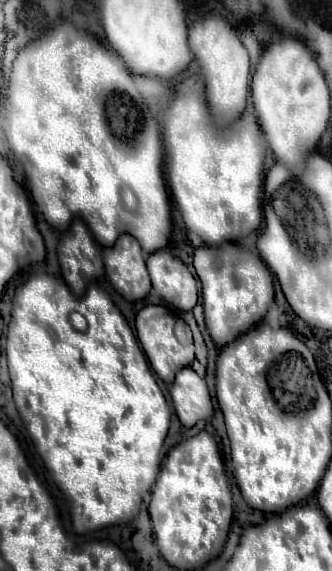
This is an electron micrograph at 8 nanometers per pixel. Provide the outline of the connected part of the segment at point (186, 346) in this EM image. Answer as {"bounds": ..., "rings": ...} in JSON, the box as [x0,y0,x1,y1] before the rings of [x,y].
{"bounds":[136,305,196,385],"rings":[[[148,305],[136,315],[136,335],[154,373],[168,385],[174,381],[176,371],[190,367],[194,363],[196,355],[194,355],[194,343],[188,325],[182,319],[176,319],[176,315],[162,305]]]}

